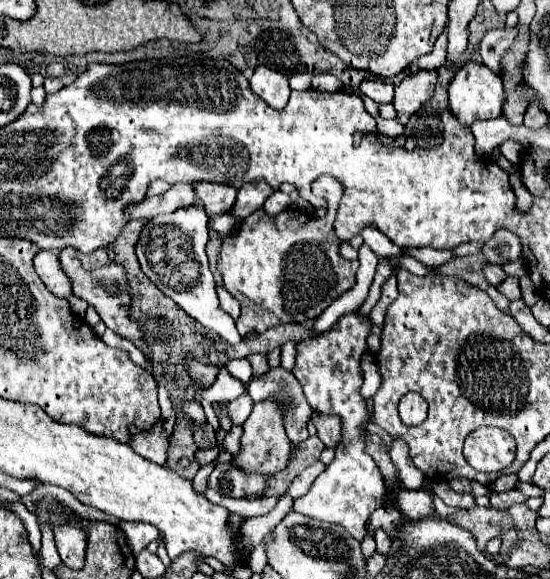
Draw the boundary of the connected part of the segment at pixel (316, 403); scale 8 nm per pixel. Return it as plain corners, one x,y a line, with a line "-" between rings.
347,314
339,318
329,332
299,342
295,346
297,358
293,368
293,376
299,380
312,410
321,414
337,414
343,420
343,440
335,448
333,462
317,476
309,492
295,500
293,512
339,524
359,542
365,538
369,514
381,504
385,504
383,476
375,466
373,458
363,450
365,424
369,422
369,414
365,400
359,396
359,386
361,386
359,360
367,350
365,338
369,330
371,322
361,320
359,314

